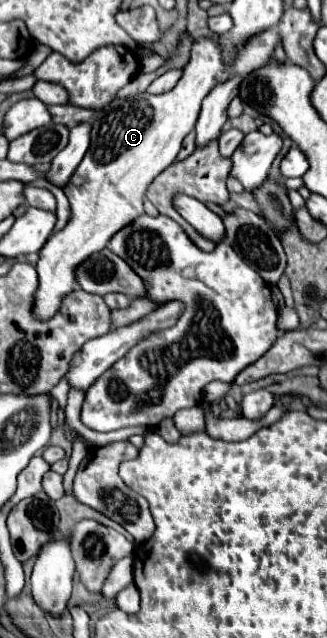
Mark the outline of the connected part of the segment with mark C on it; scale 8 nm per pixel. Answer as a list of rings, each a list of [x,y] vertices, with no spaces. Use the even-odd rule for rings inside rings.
[[[266,29],[236,49],[234,61],[224,65],[220,43],[212,41],[210,37],[200,37],[194,41],[190,61],[182,69],[182,77],[170,93],[142,93],[140,97],[116,99],[98,113],[92,123],[90,149],[86,151],[78,169],[72,173],[70,181],[64,185],[64,193],[72,207],[72,217],[68,225],[62,231],[50,235],[46,245],[40,249],[40,261],[36,265],[40,289],[36,291],[34,301],[38,317],[48,319],[56,313],[62,293],[70,293],[74,287],[72,269],[80,261],[88,259],[94,251],[104,249],[112,233],[144,213],[142,201],[148,185],[158,173],[174,163],[182,147],[182,139],[194,129],[202,99],[218,83],[228,81],[230,77],[248,75],[264,65],[264,61],[270,61],[278,41],[278,31]]]

